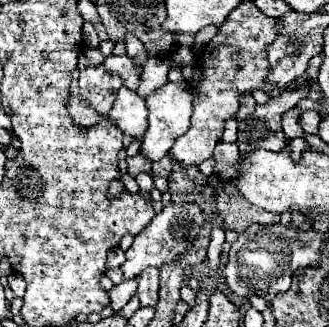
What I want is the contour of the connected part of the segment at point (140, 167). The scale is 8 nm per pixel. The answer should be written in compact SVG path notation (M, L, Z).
M136 155L136 157L128 157L126 159L128 161L128 173L130 175L138 175L138 173L142 173L142 171L146 171L146 173L150 173L150 167L152 167L152 161L148 161L144 155Z

